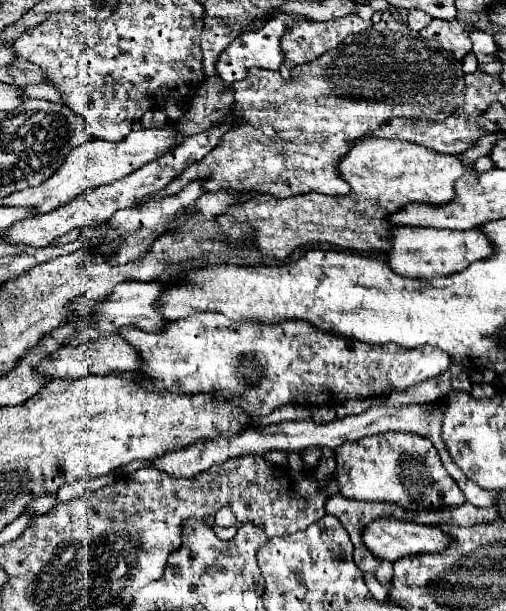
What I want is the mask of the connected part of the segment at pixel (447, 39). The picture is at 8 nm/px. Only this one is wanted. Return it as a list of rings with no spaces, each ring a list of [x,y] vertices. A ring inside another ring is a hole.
[[[432,19],[430,25],[426,25],[420,31],[420,37],[438,41],[448,53],[452,53],[458,61],[462,61],[472,51],[472,41],[470,41],[472,29],[476,29],[476,25],[468,21]]]

